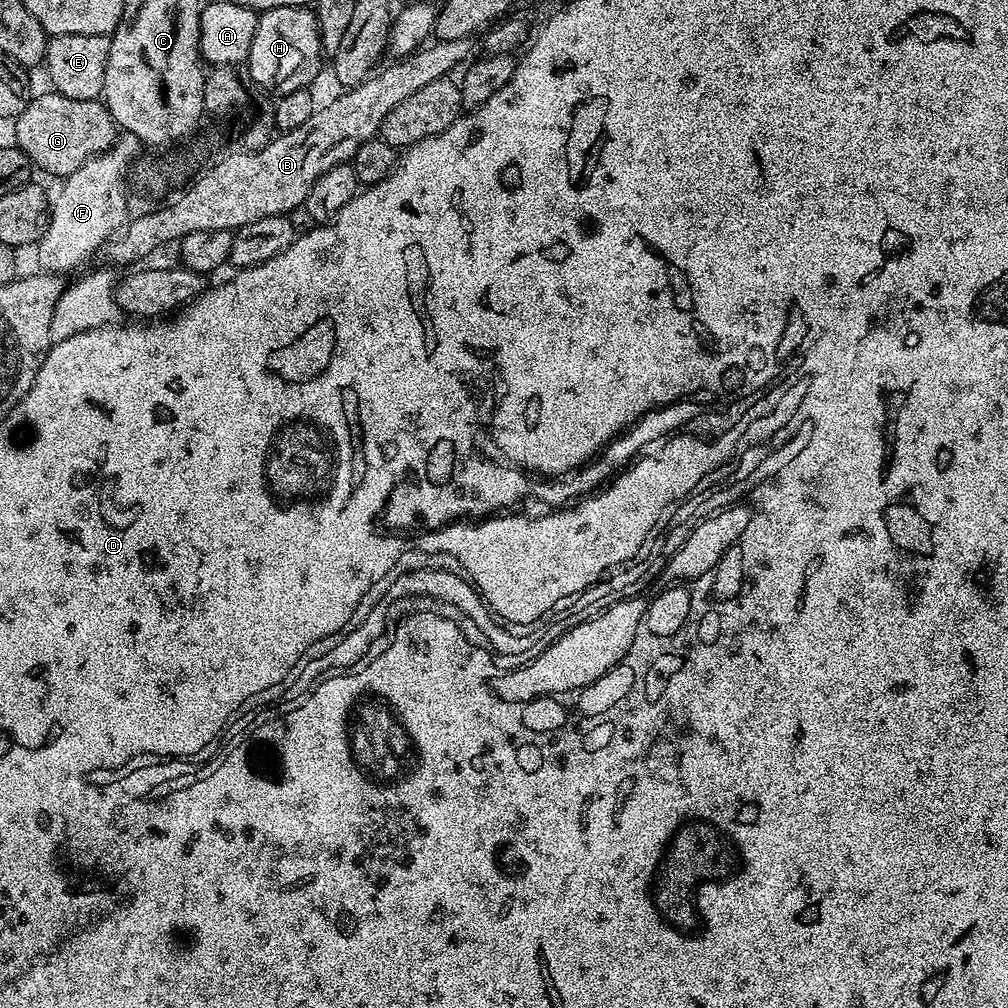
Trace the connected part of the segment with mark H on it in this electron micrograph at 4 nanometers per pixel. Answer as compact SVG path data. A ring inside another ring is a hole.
M278 6L263 9L259 18L258 30L254 30L254 42L250 42L246 61L253 82L265 93L276 92L277 97L312 86L320 72L320 60L325 59L315 11L308 6Z

